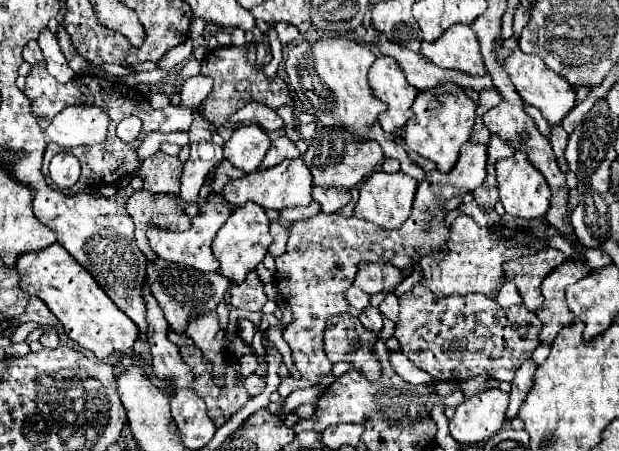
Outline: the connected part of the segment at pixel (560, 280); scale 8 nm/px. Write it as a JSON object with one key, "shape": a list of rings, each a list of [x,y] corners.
{"shape":[[[569,258],[563,264],[559,264],[543,280],[541,292],[543,292],[545,302],[537,310],[537,316],[543,322],[541,342],[551,344],[563,328],[571,328],[571,324],[575,324],[575,316],[571,316],[571,312],[567,310],[567,304],[565,304],[565,288],[569,284],[575,284],[577,280],[589,276],[591,272],[593,272],[593,268],[587,262]]]}

